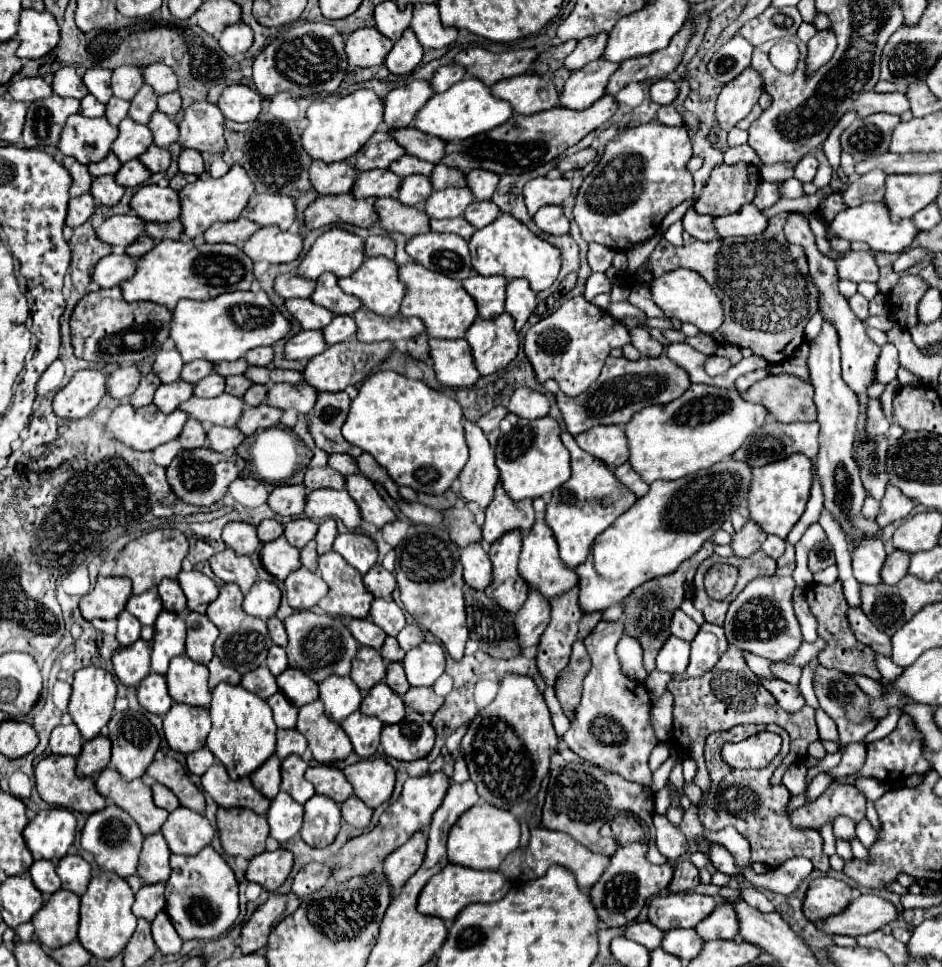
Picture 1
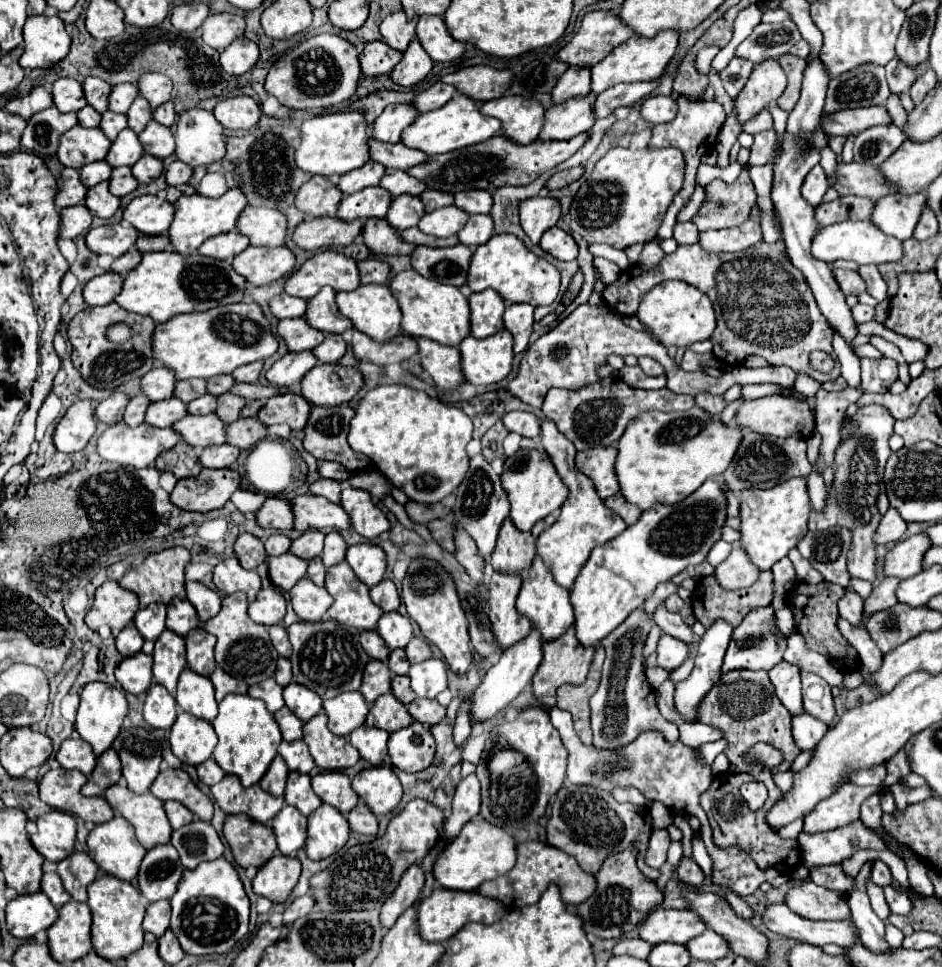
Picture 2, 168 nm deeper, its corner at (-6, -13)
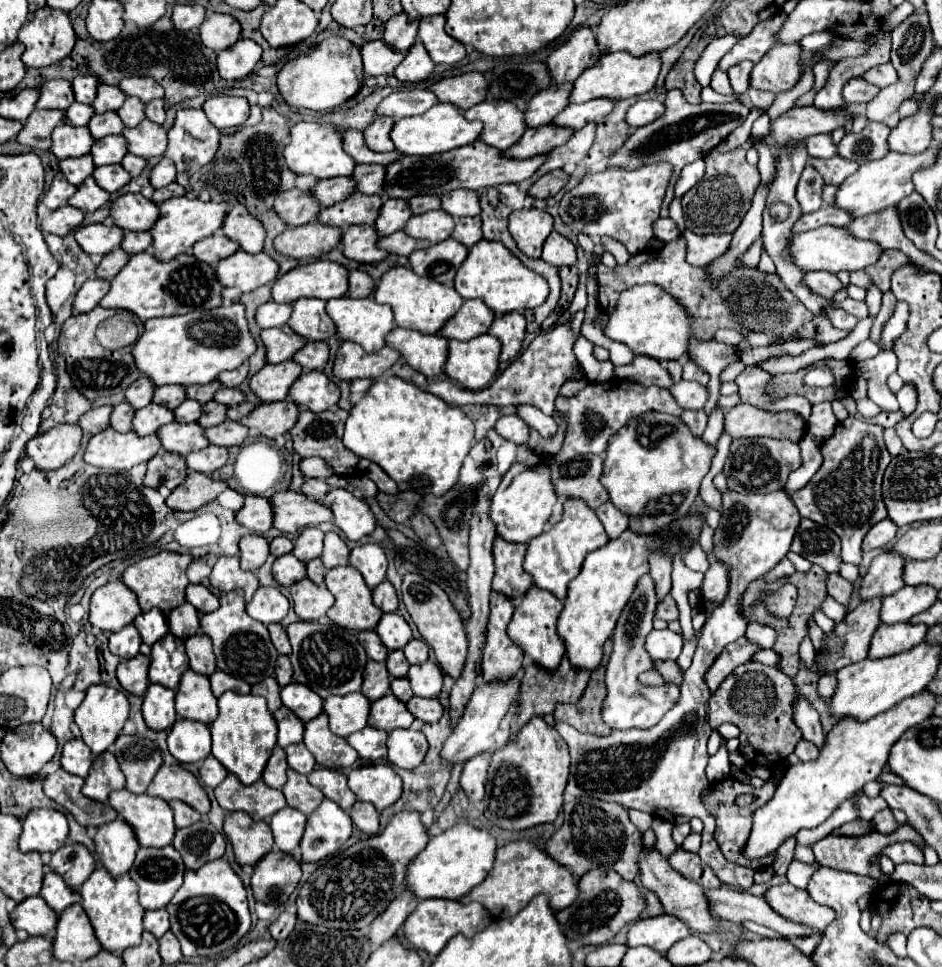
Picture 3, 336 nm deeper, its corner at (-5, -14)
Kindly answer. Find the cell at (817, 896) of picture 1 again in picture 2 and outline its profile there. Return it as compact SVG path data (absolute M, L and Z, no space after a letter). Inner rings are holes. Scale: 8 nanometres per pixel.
M812 881L792 887L786 895L786 905L800 917L816 921L838 921L850 917L850 905L844 895Z

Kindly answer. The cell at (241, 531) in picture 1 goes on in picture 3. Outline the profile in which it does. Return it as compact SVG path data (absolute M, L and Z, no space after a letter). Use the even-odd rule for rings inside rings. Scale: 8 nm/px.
M249 534L241 538L239 552L241 552L241 568L255 572L265 564L269 556L269 542L259 534Z

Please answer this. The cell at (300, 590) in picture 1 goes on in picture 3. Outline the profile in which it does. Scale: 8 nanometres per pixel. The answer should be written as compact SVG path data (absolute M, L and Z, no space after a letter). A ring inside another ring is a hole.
M309 578L293 584L289 590L293 596L295 612L301 620L319 620L335 602L327 588L313 584Z

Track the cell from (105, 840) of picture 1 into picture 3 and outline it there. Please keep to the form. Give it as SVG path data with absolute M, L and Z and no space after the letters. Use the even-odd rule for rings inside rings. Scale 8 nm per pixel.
M117 818L99 828L95 836L95 848L97 848L99 860L115 878L115 876L125 874L131 868L135 854L139 850L139 842L133 830L129 828L129 824Z

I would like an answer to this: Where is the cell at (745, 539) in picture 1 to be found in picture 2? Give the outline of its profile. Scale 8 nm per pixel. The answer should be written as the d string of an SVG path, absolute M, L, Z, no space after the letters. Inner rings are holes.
M736 545L728 559L716 567L714 575L724 589L740 589L750 587L758 579L760 571L750 563L750 559L746 559L746 551Z

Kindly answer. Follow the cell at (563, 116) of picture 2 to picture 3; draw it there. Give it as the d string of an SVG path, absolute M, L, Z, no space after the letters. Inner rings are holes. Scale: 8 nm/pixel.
M553 124L547 126L539 126L539 128L527 128L525 136L521 136L521 140L517 144L513 144L513 148L501 152L503 156L509 158L531 158L531 156L539 156L539 154L547 154L553 148L565 144L571 138L573 130L569 128L553 128Z

